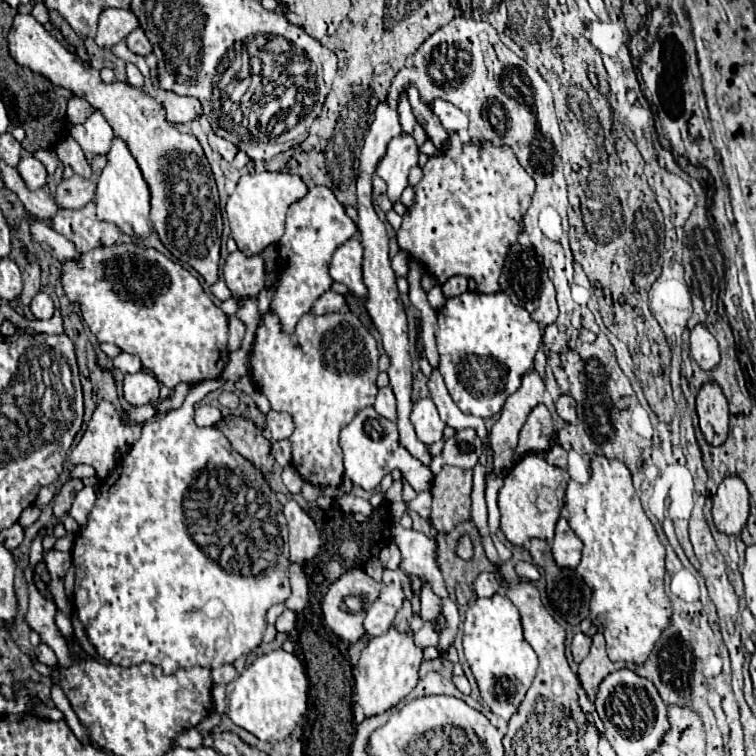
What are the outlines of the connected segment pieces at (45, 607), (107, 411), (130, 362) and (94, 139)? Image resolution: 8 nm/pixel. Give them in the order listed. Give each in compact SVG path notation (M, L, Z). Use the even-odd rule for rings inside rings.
M30 565L24 572L29 590L29 610L25 614L25 622L29 624L31 630L35 630L41 636L41 642L45 642L57 656L59 666L71 666L77 664L77 658L69 652L69 644L65 640L65 636L59 632L57 624L55 624L55 614L57 614L57 606L49 600L45 600L35 586L33 576L34 571Z
M101 402L97 406L97 410L93 412L93 418L83 434L83 438L79 440L79 444L71 450L71 456L69 456L69 462L73 466L77 464L89 464L97 470L97 478L105 478L113 468L115 468L115 452L123 446L131 446L135 444L135 440L139 440L141 436L142 428L138 425L133 426L123 426L121 420L119 420L119 414L117 410L113 408L111 402Z
M119 354L113 358L113 368L119 370L121 374L135 374L141 370L141 362L137 356L131 354Z
M97 110L89 114L83 124L75 124L71 136L79 142L89 162L95 154L107 154L113 140L111 126L107 124L107 120L103 120L103 116Z

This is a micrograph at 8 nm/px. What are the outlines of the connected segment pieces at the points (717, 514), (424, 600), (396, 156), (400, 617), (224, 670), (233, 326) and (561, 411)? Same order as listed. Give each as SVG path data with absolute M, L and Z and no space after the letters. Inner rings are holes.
M727 476L713 498L713 520L717 530L739 534L749 518L749 490L739 476Z
M423 584L421 590L421 618L423 622L433 622L441 612L441 598L427 586Z
M401 134L389 142L387 154L377 166L377 176L387 184L387 196L395 204L401 198L401 192L409 186L409 170L417 164L419 148L409 134Z
M405 602L403 608L397 612L395 618L395 628L399 628L399 632L409 632L409 622L411 622L411 602Z
M221 666L221 668L211 670L213 686L217 686L217 684L229 684L235 676L237 676L237 672L235 672L235 668L233 668L233 666Z
M231 316L231 318L228 319L228 327L229 339L227 346L228 350L232 352L240 347L241 340L243 340L245 336L245 324L243 324L237 316Z
M561 396L557 402L555 402L555 408L557 408L557 414L565 420L565 422L573 422L575 420L575 400L571 396Z

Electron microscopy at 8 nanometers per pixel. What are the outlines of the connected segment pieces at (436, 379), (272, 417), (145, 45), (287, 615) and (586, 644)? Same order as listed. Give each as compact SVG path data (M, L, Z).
M433 370L431 378L429 378L429 390L431 390L431 398L433 398L433 402L435 402L437 410L439 410L439 416L441 416L441 420L443 420L447 426L451 426L451 428L455 428L455 426L471 426L471 428L481 436L481 440L489 444L483 418L467 416L467 414L463 414L463 412L455 406L455 402L451 400L451 396L449 396L449 392L447 392L447 388L445 388L443 378L441 378L441 374L439 374L437 370Z
M271 410L267 414L267 426L269 426L271 434L273 434L273 440L289 438L293 434L293 428L295 428L295 424L293 424L293 420L291 420L289 414L275 412L275 410Z
M137 28L135 32L131 32L127 38L127 46L129 46L129 50L131 52L135 52L135 54L141 54L141 56L149 56L151 54L151 42L147 40L147 36L145 36L145 32L143 32L143 28Z
M285 610L279 618L276 619L275 628L280 633L289 634L296 628L297 614L291 610Z
M577 632L577 634L573 636L573 642L571 642L573 660L579 664L579 662L589 654L589 648L591 648L591 638L585 636L583 632Z

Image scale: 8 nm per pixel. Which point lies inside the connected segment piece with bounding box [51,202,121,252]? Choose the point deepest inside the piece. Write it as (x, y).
(81, 226)

